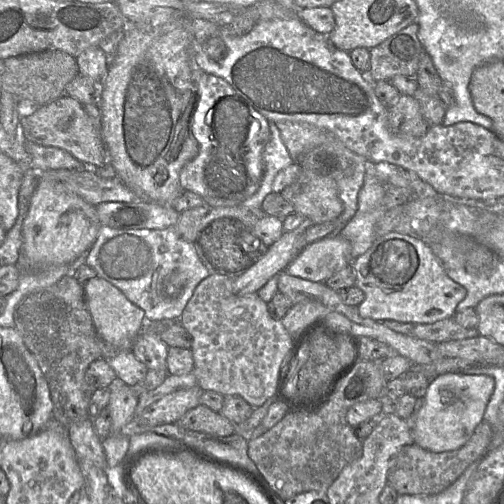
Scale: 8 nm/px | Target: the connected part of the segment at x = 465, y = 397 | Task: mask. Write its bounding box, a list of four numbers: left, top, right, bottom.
[409,371,495,452]

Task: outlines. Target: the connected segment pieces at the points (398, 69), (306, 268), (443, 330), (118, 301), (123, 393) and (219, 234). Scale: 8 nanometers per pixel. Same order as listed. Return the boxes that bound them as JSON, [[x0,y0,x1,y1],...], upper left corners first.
[[366,22,424,83],[285,233,353,282],[410,317,478,344],[84,276,144,348],[107,376,138,434],[197,218,256,277]]

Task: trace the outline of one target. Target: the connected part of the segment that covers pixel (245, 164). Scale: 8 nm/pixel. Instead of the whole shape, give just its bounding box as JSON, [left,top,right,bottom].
[180,56,270,207]

